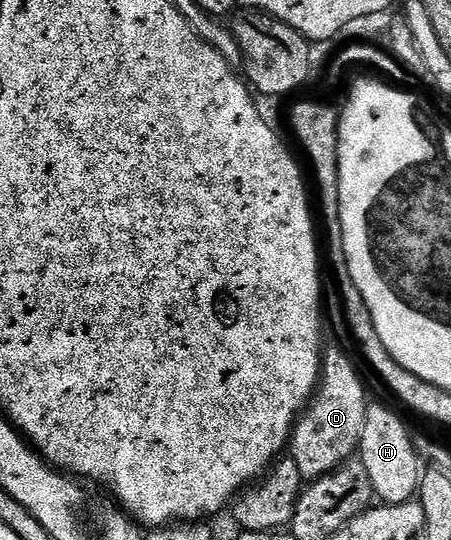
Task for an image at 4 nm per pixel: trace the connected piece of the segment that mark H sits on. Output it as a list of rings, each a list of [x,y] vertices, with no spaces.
[[[376,401],[369,404],[366,423],[363,424],[358,457],[366,467],[373,496],[383,504],[397,505],[413,500],[419,490],[422,476],[420,470],[418,471],[420,457],[416,454],[412,438],[411,432],[408,433],[399,417],[386,406]]]

